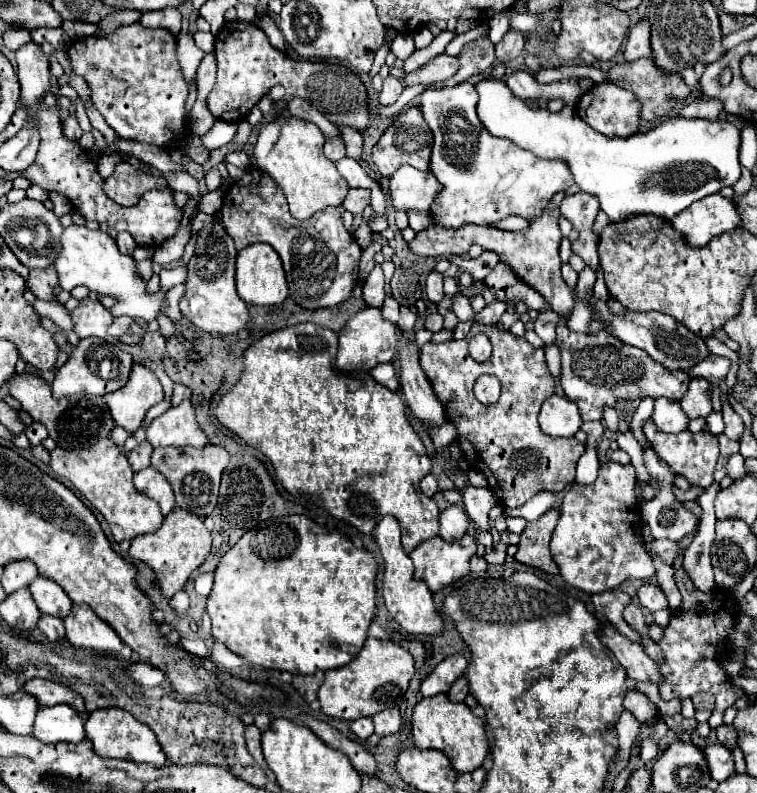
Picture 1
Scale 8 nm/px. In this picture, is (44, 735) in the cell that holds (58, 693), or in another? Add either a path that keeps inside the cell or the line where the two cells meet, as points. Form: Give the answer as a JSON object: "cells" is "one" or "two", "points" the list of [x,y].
{"cells":"two","points":[[41,707],[52,707],[60,704],[69,704],[70,706],[72,706],[74,710],[77,710],[81,715],[85,716]]}

